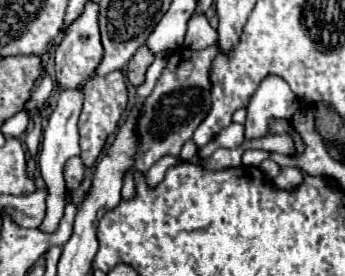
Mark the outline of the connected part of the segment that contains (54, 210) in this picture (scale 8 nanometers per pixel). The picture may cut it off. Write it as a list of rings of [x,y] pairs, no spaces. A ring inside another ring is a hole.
[[[81,86],[75,90],[63,90],[59,94],[57,106],[53,110],[53,114],[49,116],[49,124],[43,132],[43,142],[41,142],[41,150],[39,150],[39,170],[41,176],[45,180],[45,188],[49,190],[49,198],[45,198],[47,202],[47,214],[43,224],[39,226],[39,230],[45,230],[47,234],[57,230],[59,220],[63,218],[65,212],[65,204],[67,204],[67,188],[65,188],[65,180],[63,180],[63,164],[67,162],[67,158],[77,156],[79,154],[79,130],[77,130],[77,118],[81,114],[81,104],[83,104],[83,94],[81,94]]]

